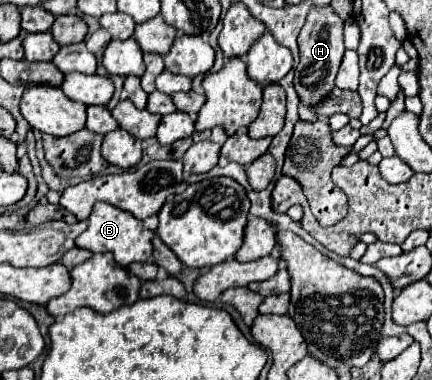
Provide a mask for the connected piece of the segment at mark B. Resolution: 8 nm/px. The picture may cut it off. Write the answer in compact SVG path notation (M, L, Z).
M96 202L90 216L88 228L76 238L76 246L90 252L112 252L114 262L120 266L128 266L132 262L148 262L152 260L152 236L154 232L146 230L140 220L136 220L130 212L108 206L106 202Z

